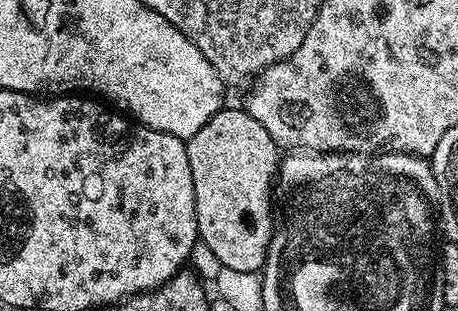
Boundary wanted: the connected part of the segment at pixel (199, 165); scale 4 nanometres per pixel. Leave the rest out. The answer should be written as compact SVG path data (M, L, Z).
M223 108L188 139L186 151L188 164L192 164L194 207L201 245L210 249L219 267L259 273L266 265L270 238L276 229L272 183L278 173L280 147L258 121L252 120L245 108Z

